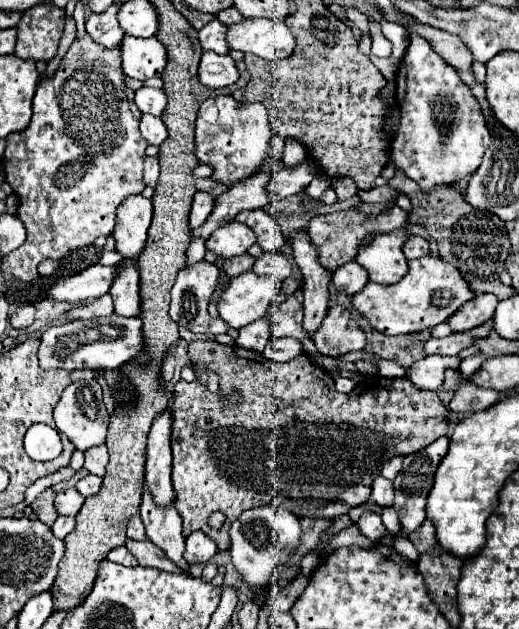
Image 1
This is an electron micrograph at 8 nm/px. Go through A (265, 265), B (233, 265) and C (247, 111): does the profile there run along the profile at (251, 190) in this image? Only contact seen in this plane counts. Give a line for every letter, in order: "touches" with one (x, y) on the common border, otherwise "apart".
A: apart
B: apart
C: touches (244, 179)

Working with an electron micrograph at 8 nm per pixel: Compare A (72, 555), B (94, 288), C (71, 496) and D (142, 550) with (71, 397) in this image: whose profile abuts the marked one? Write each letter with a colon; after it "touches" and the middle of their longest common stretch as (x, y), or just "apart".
A: touches (107, 429)
B: apart
C: apart
D: apart

